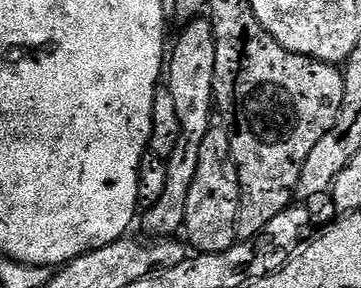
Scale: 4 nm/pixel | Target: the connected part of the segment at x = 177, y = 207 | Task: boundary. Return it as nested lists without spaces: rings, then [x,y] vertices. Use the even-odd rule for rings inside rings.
[[[199,16],[194,21],[185,23],[181,29],[182,35],[175,42],[173,39],[172,49],[168,54],[168,73],[164,78],[165,85],[170,87],[172,100],[176,104],[176,116],[180,116],[180,140],[176,144],[176,152],[172,152],[172,156],[166,159],[168,184],[164,187],[164,193],[160,195],[160,200],[149,206],[140,218],[140,226],[142,222],[143,228],[150,233],[147,235],[154,240],[177,235],[185,227],[188,188],[192,188],[192,176],[196,176],[196,163],[200,160],[200,144],[204,144],[204,136],[212,121],[210,113],[215,113],[216,110],[214,24],[209,17]]]

